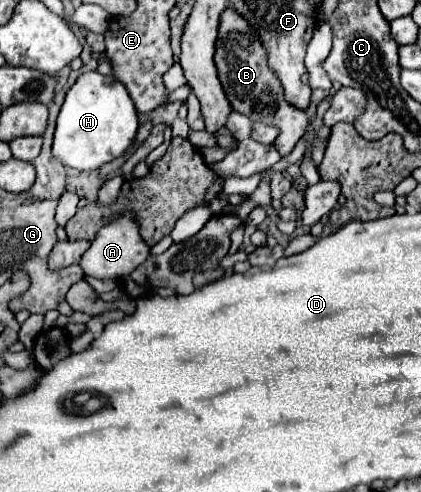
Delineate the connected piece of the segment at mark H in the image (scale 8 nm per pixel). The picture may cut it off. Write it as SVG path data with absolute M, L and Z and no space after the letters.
M97 71L83 73L69 89L61 113L57 117L57 129L53 139L53 155L67 167L79 171L99 169L101 165L123 155L133 143L139 129L137 109L121 81L103 77Z

